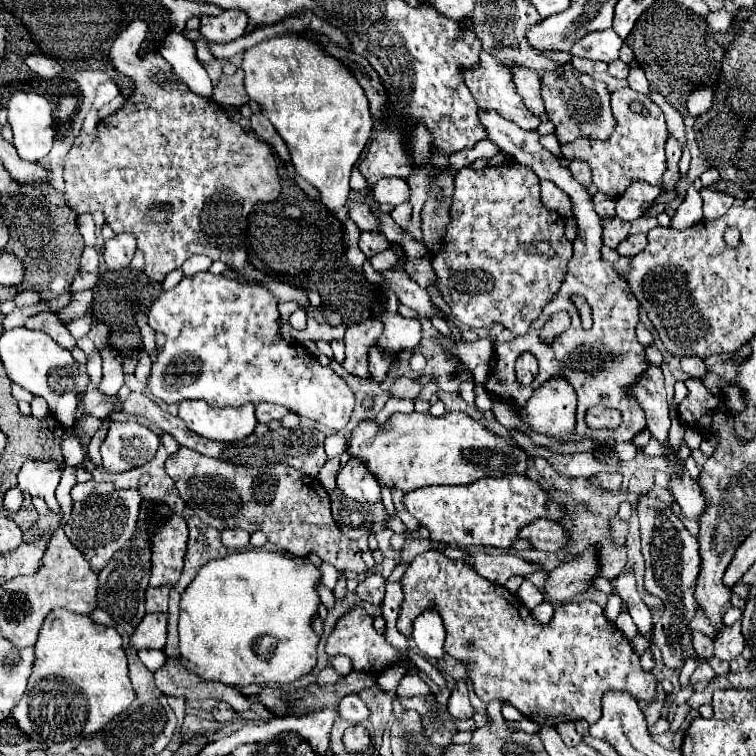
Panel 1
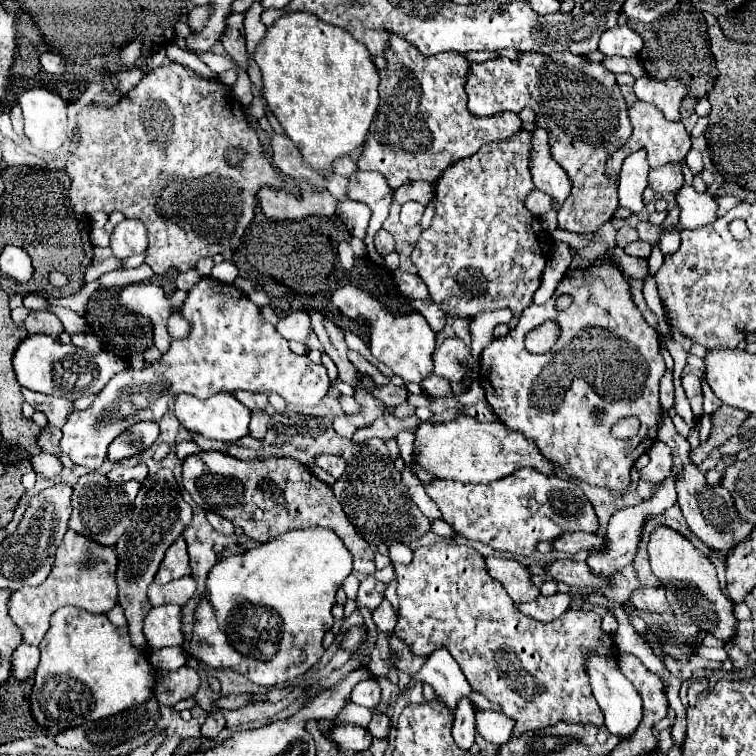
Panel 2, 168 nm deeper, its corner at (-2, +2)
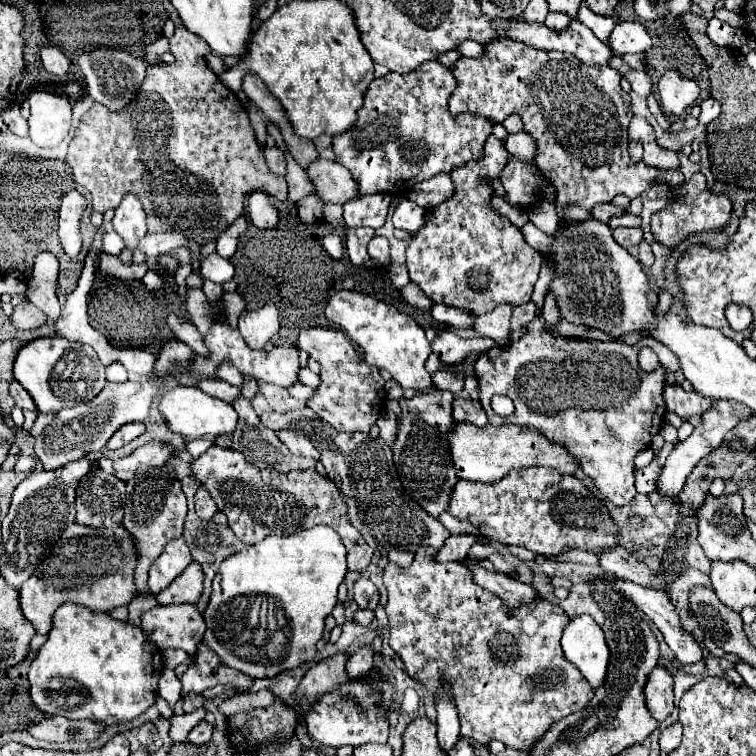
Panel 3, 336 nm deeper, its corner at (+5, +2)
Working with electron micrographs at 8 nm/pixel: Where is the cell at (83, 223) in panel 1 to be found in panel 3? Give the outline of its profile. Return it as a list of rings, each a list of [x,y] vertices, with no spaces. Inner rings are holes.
[[[115,231],[105,233],[105,237],[103,237],[103,251],[105,251],[105,253],[117,257],[123,249],[125,249],[125,243],[121,241],[121,237],[119,237]]]

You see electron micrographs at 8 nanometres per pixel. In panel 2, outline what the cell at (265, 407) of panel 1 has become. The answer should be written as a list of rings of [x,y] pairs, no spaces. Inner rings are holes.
[[[236,391],[234,395],[236,395],[238,401],[242,401],[250,411],[266,409],[266,407],[268,407],[268,397],[266,397],[266,395],[260,395],[260,393],[248,393],[248,391]]]

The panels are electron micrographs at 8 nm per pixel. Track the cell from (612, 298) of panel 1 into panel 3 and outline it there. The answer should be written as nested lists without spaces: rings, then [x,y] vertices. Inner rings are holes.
[[[545,299],[543,313],[535,317],[533,323],[527,325],[527,333],[519,343],[511,347],[495,347],[475,362],[475,378],[481,389],[481,405],[489,417],[491,425],[525,425],[543,433],[547,439],[561,443],[571,455],[575,455],[581,463],[581,469],[593,483],[601,489],[605,499],[611,505],[623,507],[627,505],[635,491],[635,465],[633,459],[639,451],[651,445],[651,437],[657,435],[663,427],[665,417],[665,401],[663,387],[667,381],[667,373],[675,373],[679,369],[677,357],[659,341],[651,337],[641,337],[635,347],[619,341],[573,341],[567,337],[553,337],[545,331],[547,325],[557,323],[559,311],[553,299]],[[643,347],[651,347],[659,359],[659,367],[653,373],[645,373],[637,365],[637,355]],[[493,395],[507,395],[515,403],[515,413],[509,417],[499,417],[491,407]]]

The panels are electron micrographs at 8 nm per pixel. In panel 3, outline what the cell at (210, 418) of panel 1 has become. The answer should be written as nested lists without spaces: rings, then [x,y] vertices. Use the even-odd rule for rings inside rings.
[[[175,387],[163,393],[157,409],[163,415],[167,427],[185,439],[215,439],[223,433],[233,433],[237,425],[237,413],[229,403],[215,399],[197,387]]]

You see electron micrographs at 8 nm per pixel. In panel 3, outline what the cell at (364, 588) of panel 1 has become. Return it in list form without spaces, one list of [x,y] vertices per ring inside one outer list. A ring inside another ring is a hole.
[[[359,579],[353,585],[353,601],[359,605],[359,609],[375,611],[379,603],[379,591],[369,579]]]

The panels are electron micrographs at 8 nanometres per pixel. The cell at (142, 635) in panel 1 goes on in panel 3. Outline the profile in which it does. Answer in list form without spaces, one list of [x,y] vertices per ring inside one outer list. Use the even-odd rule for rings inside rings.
[[[191,603],[157,605],[141,615],[141,627],[159,649],[183,649],[193,655],[207,629],[203,615]]]

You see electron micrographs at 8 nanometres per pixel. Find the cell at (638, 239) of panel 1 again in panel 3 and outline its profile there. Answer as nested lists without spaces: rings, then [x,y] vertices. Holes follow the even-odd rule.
[[[641,241],[637,247],[631,247],[629,253],[631,253],[643,267],[651,267],[651,265],[653,265],[653,253],[651,253],[651,247],[647,245],[647,241]]]

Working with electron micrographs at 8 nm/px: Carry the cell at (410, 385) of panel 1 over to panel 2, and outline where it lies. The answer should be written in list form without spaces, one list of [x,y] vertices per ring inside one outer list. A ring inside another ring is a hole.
[[[436,375],[426,377],[420,383],[420,387],[422,387],[422,391],[426,391],[430,395],[436,395],[436,397],[448,397],[448,393],[450,393],[450,383],[442,377],[436,377]]]

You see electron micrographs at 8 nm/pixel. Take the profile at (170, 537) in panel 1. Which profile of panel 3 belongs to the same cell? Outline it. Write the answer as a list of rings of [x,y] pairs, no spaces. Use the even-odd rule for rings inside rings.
[[[183,537],[169,541],[161,557],[157,557],[157,561],[153,563],[153,569],[149,569],[149,581],[147,581],[149,593],[157,595],[159,591],[163,591],[177,575],[183,573],[185,565],[189,565],[191,561],[193,557]]]

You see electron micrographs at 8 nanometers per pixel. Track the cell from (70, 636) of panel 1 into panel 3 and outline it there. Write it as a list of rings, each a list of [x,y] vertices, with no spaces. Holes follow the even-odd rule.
[[[65,603],[55,611],[49,639],[41,645],[35,661],[31,663],[29,693],[37,709],[49,715],[61,715],[67,719],[91,719],[105,725],[117,725],[139,717],[157,701],[157,681],[161,677],[161,671],[161,651],[149,641],[141,627],[117,621],[109,613],[97,613],[75,603]],[[99,679],[101,689],[95,689],[95,683]]]

